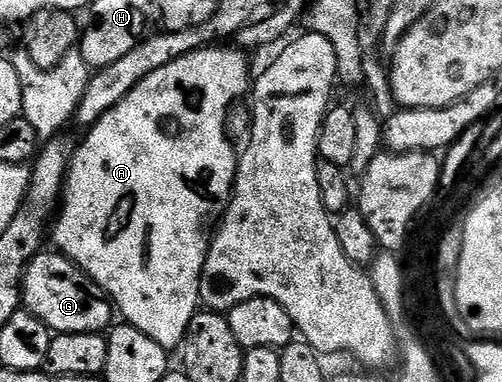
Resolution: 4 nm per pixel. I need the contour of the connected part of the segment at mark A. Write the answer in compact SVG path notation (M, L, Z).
M205 47L202 49L196 49L193 53L187 53L182 55L178 59L174 59L174 63L166 63L166 67L158 67L158 71L154 71L150 75L146 75L146 79L142 79L142 83L138 83L138 87L134 87L134 91L130 91L130 95L126 95L126 99L122 99L122 103L118 103L118 107L114 107L110 111L106 111L106 115L102 115L102 119L98 119L96 125L91 126L87 130L88 138L84 142L75 146L72 154L72 166L68 169L68 180L64 187L64 195L60 203L59 210L54 218L54 224L50 229L51 240L56 240L55 248L64 256L70 258L77 265L80 270L85 273L89 279L96 286L99 287L100 292L105 294L113 306L118 310L127 324L133 325L138 331L142 331L146 335L150 335L150 339L154 339L154 343L158 343L163 349L169 351L179 350L184 344L184 336L186 331L190 327L190 319L201 308L202 302L200 300L200 280L202 279L202 271L204 270L204 264L208 258L208 247L212 243L214 236L214 230L219 226L224 210L228 208L229 201L232 200L232 189L236 186L236 167L238 164L238 149L228 142L228 133L224 130L224 124L228 121L228 112L232 109L232 104L239 99L240 96L247 94L250 89L250 77L248 81L248 61L243 52L239 48L233 47L233 49L224 49L228 47Z

